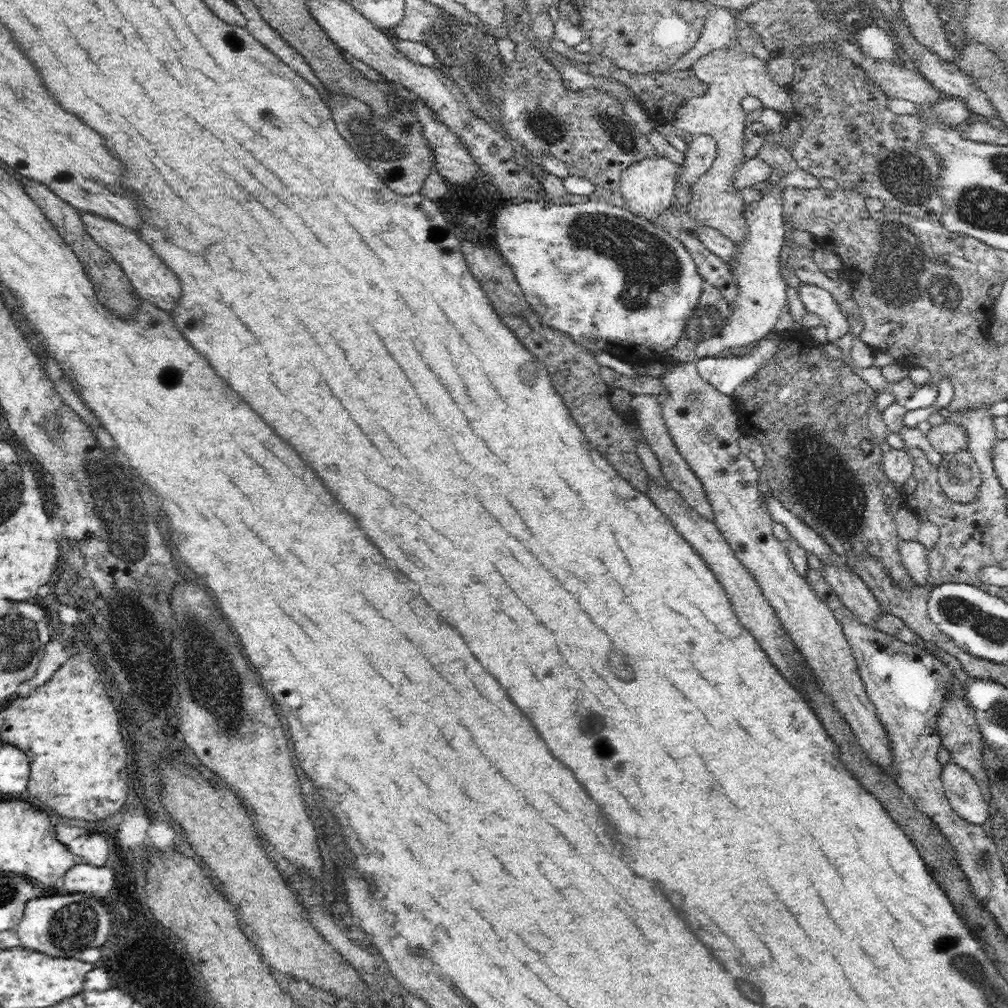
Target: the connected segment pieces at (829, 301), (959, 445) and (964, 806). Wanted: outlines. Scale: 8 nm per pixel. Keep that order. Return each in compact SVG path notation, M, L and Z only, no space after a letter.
M800 283L798 297L803 302L807 312L814 312L827 328L827 337L830 342L851 333L848 317L840 311L840 305L822 288L811 284Z
M945 422L932 426L926 434L932 448L940 454L952 454L958 450L966 449L968 444L968 431L960 423Z
M951 759L943 767L940 778L951 807L968 822L986 822L989 803L984 800L974 777Z

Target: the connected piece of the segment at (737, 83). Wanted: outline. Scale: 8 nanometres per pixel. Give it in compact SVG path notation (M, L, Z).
M712 50L706 56L700 57L691 69L699 80L708 84L709 90L704 96L692 97L680 105L672 123L676 130L707 134L716 139L717 156L714 164L691 186L693 197L686 208L676 210L672 205L668 210L664 210L654 223L669 230L693 230L698 225L708 225L739 245L748 232L748 225L742 214L746 204L742 194L734 187L734 174L746 155L744 121L747 113L742 109L740 102L746 96L755 96L761 100L764 108L773 108L782 114L792 111L794 101L786 87L780 87L772 80L772 76L768 74L768 62L750 56L742 50Z

